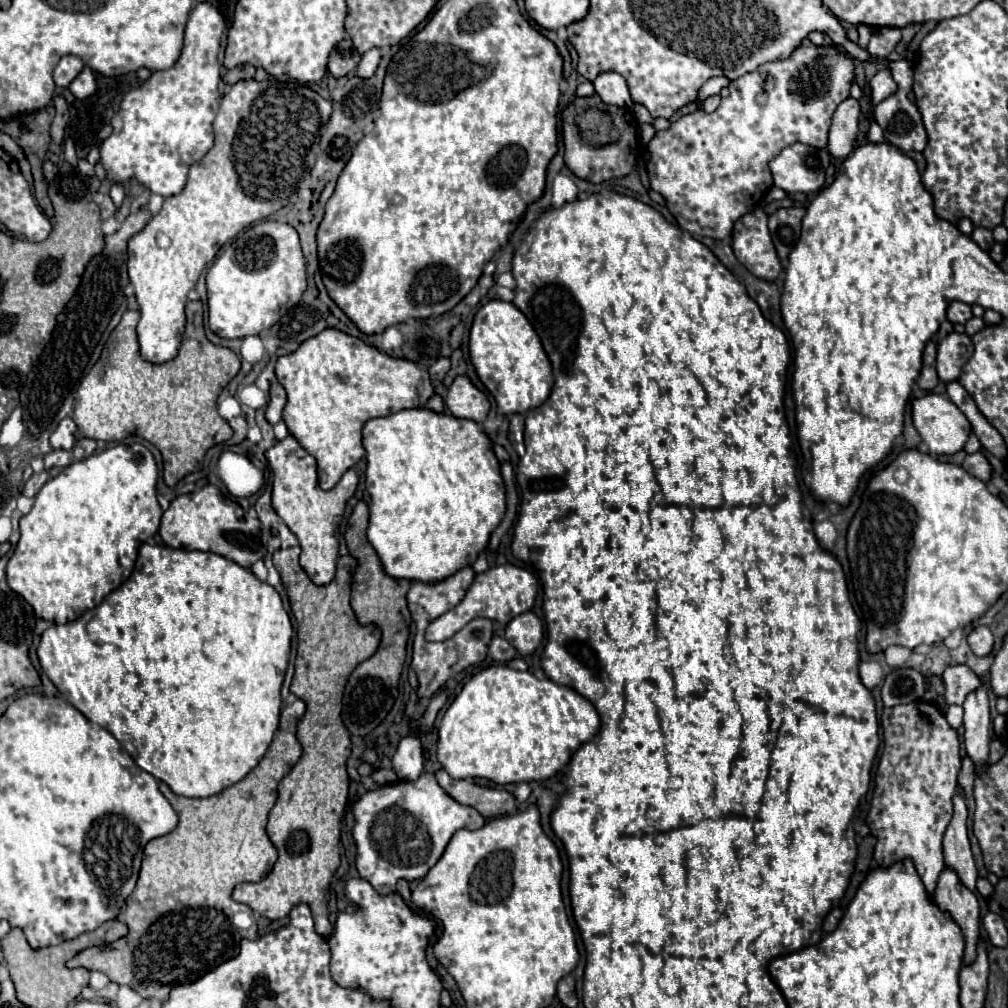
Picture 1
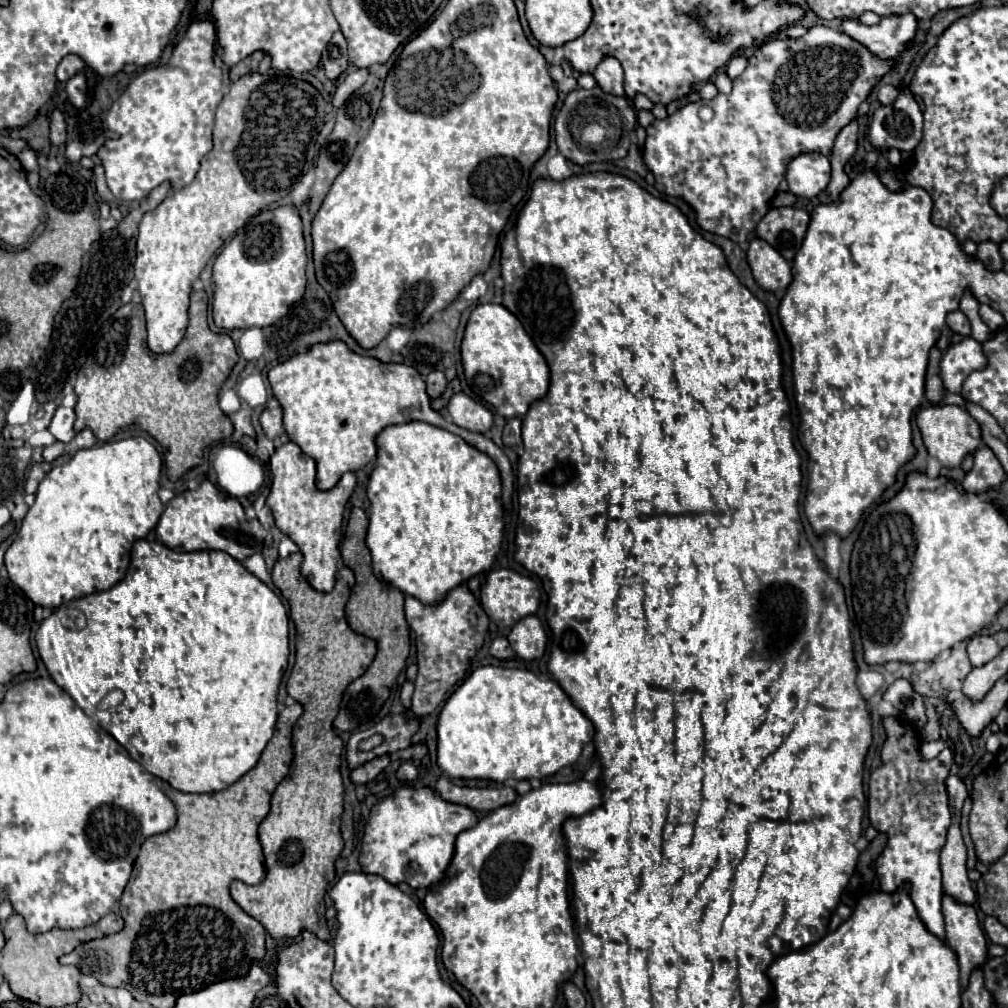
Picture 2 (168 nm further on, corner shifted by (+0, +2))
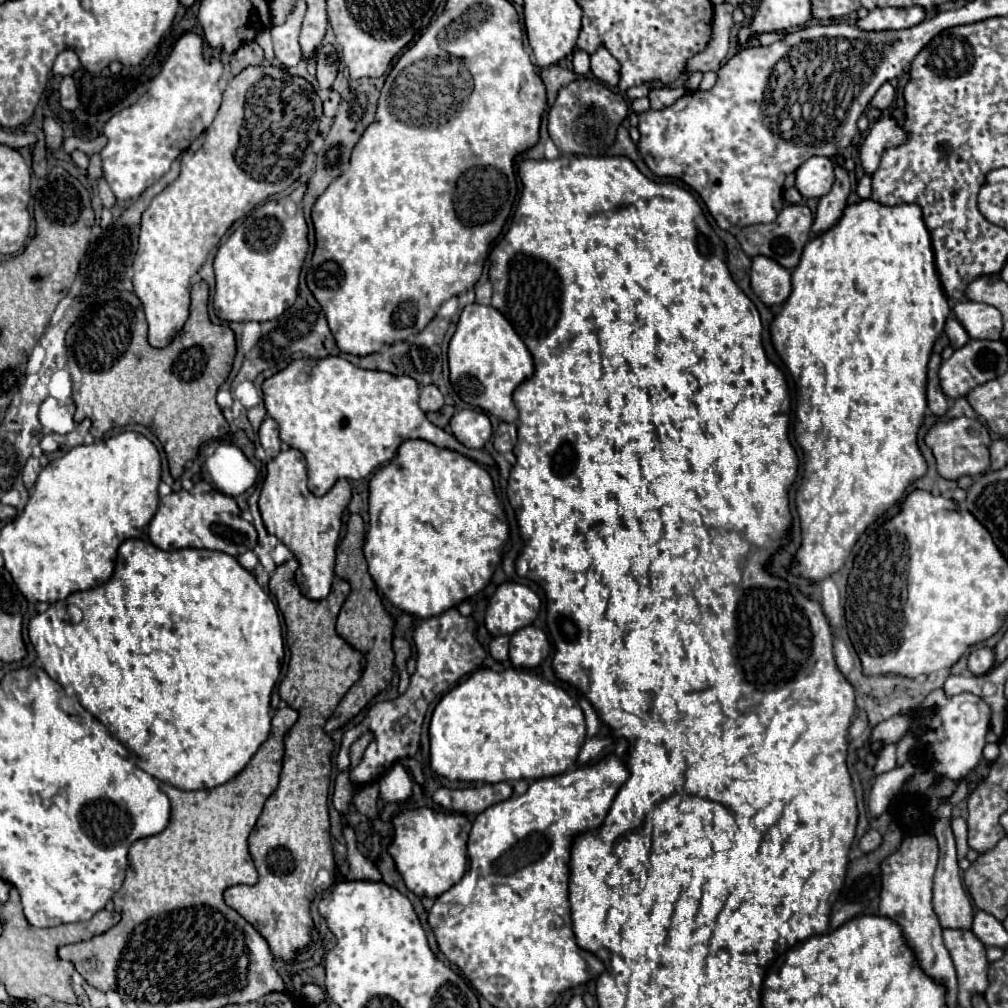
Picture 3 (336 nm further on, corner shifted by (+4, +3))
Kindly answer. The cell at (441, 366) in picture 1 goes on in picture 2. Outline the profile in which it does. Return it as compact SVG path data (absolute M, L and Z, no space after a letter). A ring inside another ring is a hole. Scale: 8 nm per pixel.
M430 372L426 378L426 392L430 398L438 398L446 390L446 378L442 372Z

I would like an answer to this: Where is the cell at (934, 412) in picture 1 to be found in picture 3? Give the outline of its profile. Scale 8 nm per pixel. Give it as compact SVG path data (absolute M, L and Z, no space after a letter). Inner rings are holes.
M954 417L948 421L938 421L934 423L926 437L924 437L926 445L932 449L934 457L936 457L936 469L944 479L958 479L962 475L982 475L988 469L988 445L990 445L990 435L988 435L988 427L978 421L978 419L968 419L968 417ZM958 447L968 449L968 457L962 459L960 463L954 461L954 451Z

